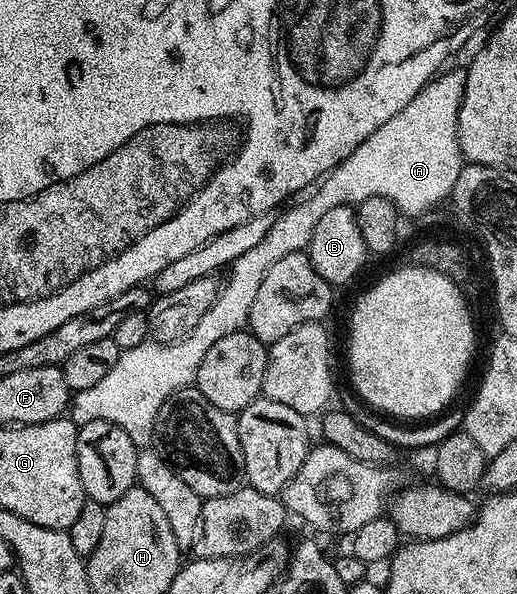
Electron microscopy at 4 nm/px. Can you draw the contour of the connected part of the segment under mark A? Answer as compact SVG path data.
M445 69L434 75L426 87L419 89L419 93L415 93L415 97L407 101L407 109L399 109L399 113L395 113L395 117L391 117L387 125L379 125L379 129L375 129L375 133L371 133L371 137L367 137L367 141L363 141L363 145L359 145L359 149L355 149L351 157L347 157L316 184L315 190L309 193L314 195L306 194L304 196L306 199L302 203L297 203L294 207L286 206L277 215L275 225L267 229L263 241L259 241L259 245L254 245L248 253L243 253L243 257L239 257L239 261L235 261L232 267L228 268L229 280L220 284L215 305L211 305L209 312L199 320L199 325L195 325L195 329L191 329L186 339L180 339L178 343L146 341L135 345L135 349L122 351L119 361L115 361L115 366L96 385L91 385L91 389L72 392L68 418L78 427L91 421L107 421L111 425L119 425L119 429L123 429L123 433L131 437L131 441L138 449L148 448L154 442L153 426L159 409L163 409L163 401L167 401L171 393L190 386L196 380L199 365L203 362L207 349L211 349L215 341L227 337L227 333L242 330L248 324L251 305L259 293L263 277L267 277L267 269L271 269L275 261L287 257L287 253L305 251L311 241L311 233L315 233L315 225L319 225L327 209L356 205L367 201L367 197L387 197L387 201L394 203L402 216L421 215L424 211L431 210L433 206L441 205L444 199L449 197L452 185L459 177L463 166L457 130L459 109L465 92L465 71L449 70Z

